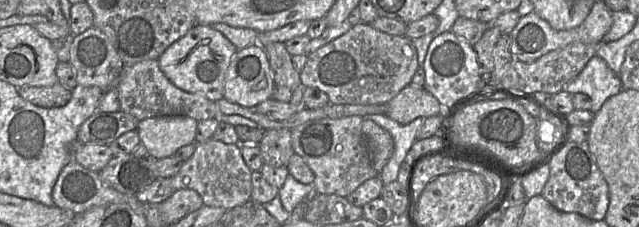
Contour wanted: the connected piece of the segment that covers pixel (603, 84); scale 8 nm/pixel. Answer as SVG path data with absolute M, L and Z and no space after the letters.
M598 55L593 56L580 74L565 87L570 94L583 93L592 101L590 112L597 113L605 101L623 90L619 76Z

